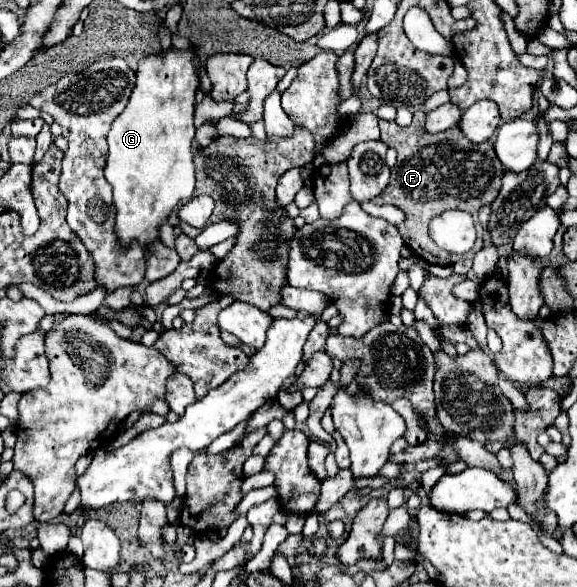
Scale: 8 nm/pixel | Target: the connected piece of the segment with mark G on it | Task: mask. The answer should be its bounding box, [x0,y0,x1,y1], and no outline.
[104,47,200,249]

